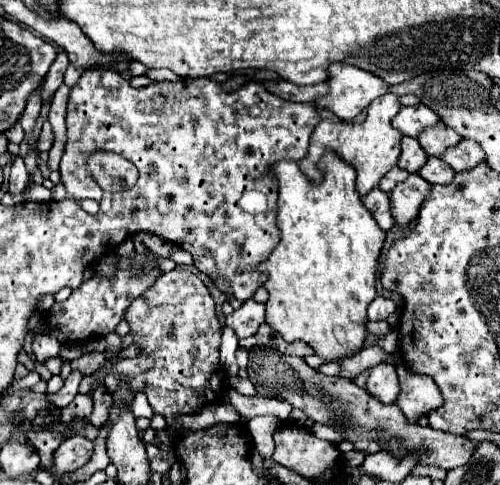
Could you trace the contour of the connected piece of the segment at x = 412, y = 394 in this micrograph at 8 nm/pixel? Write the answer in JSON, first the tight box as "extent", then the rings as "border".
{"extent":[396,365,442,423],"border":[[[398,365],[398,379],[402,393],[396,399],[396,405],[404,409],[404,415],[408,415],[414,423],[420,415],[426,415],[432,407],[440,407],[442,395],[436,387],[436,383],[422,375],[412,375],[408,367]]]}

